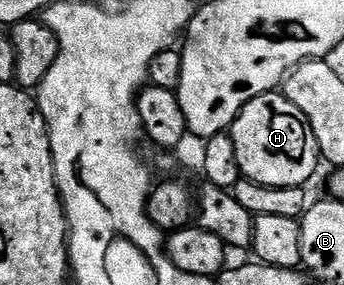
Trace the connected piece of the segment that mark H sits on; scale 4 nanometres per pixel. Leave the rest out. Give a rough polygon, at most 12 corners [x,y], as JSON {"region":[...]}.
{"region":[[278,91],[231,125],[240,173],[302,188],[321,165],[313,130]]}

